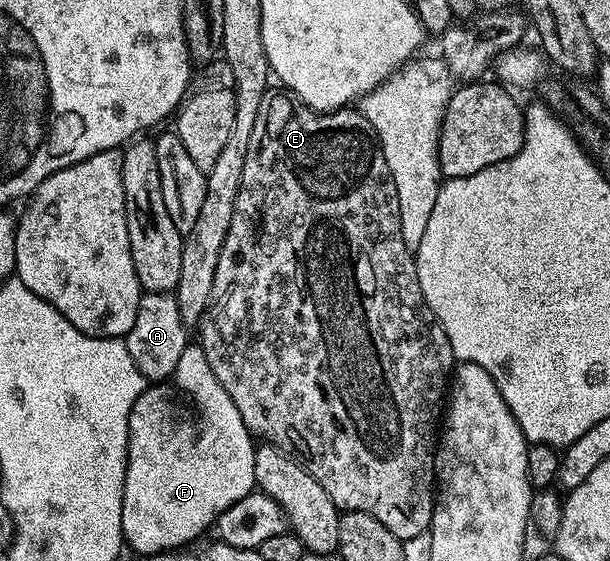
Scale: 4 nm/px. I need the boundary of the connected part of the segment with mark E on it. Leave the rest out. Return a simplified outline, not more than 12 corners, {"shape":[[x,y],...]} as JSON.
{"shape":[[268,90],[197,343],[430,529],[457,363],[379,135]]}

